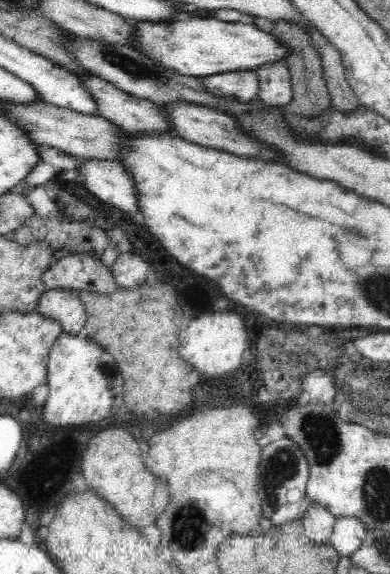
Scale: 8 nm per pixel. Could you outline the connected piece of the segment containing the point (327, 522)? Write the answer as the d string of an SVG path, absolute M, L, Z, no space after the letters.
M308 501L303 505L305 513L302 520L304 534L314 545L332 547L332 533L336 522L335 516L317 502Z

